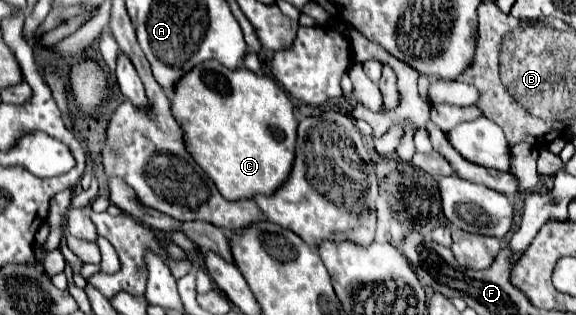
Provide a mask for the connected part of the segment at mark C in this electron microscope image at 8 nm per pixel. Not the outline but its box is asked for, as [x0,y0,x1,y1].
[170,61,298,201]

